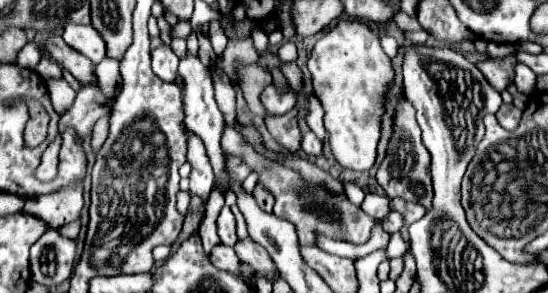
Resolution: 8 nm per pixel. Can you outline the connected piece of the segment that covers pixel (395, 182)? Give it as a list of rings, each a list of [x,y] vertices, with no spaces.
[[[401,98],[399,106],[397,106],[393,138],[387,148],[387,156],[377,170],[377,182],[383,186],[383,190],[387,192],[389,198],[399,196],[407,202],[417,202],[417,204],[425,206],[427,210],[431,210],[433,186],[431,186],[429,162],[431,162],[431,156],[421,142],[421,130],[419,130],[419,124],[415,122],[415,108],[409,104],[407,98]]]

